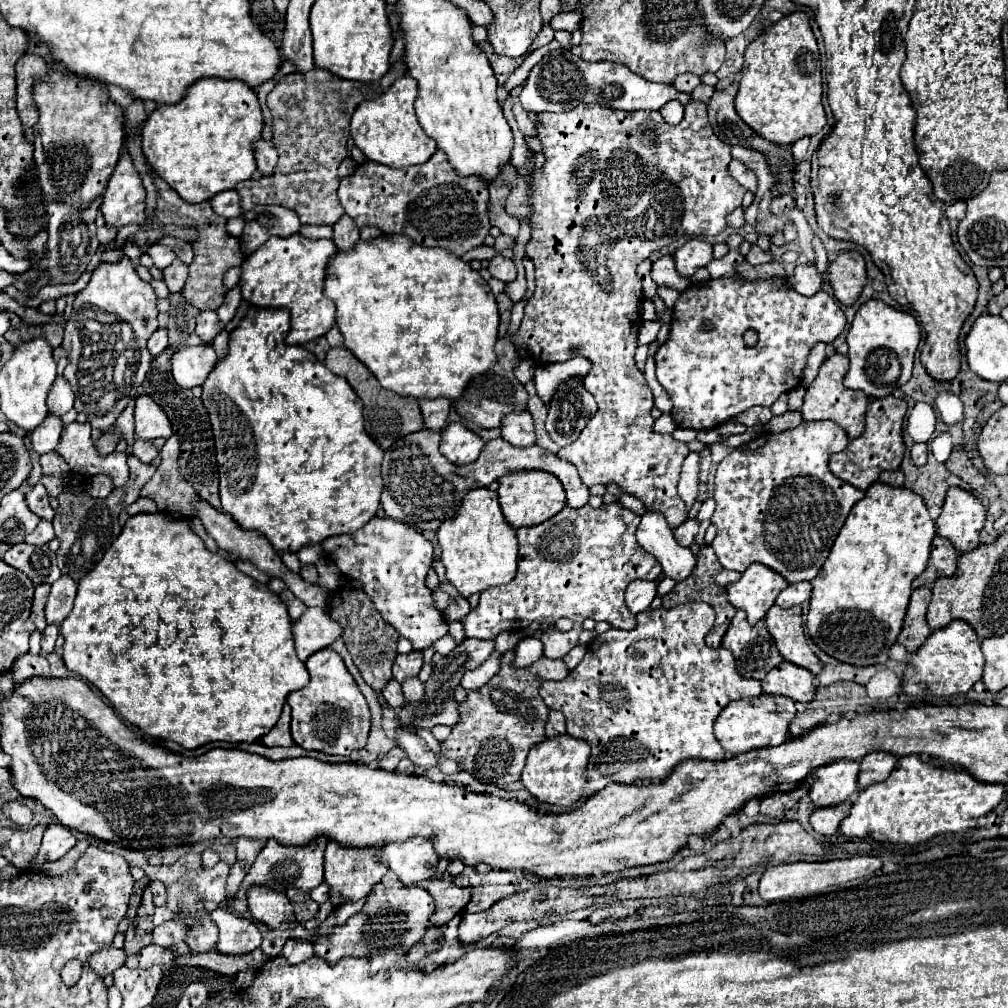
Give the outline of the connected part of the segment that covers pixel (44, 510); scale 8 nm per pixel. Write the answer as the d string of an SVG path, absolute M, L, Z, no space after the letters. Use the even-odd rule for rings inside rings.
M42 483L34 485L34 489L30 493L26 493L26 501L28 501L28 507L32 513L36 513L40 519L46 519L46 521L52 521L54 519L54 509L50 507L48 503L48 493L44 489Z

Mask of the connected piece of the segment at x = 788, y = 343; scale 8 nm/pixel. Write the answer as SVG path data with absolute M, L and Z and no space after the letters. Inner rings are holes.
M720 277L720 279L708 279L704 283L694 283L690 285L686 291L680 293L678 301L674 303L674 309L672 309L672 323L670 323L670 335L666 339L666 343L660 345L660 349L656 351L656 377L660 381L660 385L668 391L668 395L672 397L674 401L674 409L672 409L672 419L678 427L684 427L684 429L714 429L714 427L720 427L722 423L730 421L732 417L740 415L742 411L754 407L754 405L772 405L782 393L788 393L792 389L796 389L802 381L802 371L808 363L808 353L810 349L816 345L816 343L832 343L846 327L846 315L844 311L840 309L838 301L826 293L826 291L820 291L818 295L812 295L812 297L804 297L796 291L792 291L792 285L786 281L786 279L780 279L780 277L768 277L768 279L756 279L756 281L748 281L748 279L742 279L742 277ZM748 329L754 329L758 333L758 343L754 347L748 347L744 343L744 331Z

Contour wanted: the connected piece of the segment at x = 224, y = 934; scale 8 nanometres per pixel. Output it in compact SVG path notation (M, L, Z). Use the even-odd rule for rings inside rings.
M226 909L212 911L212 919L220 929L220 939L218 939L220 953L244 955L244 953L252 953L254 949L260 947L262 933L252 921L232 915Z

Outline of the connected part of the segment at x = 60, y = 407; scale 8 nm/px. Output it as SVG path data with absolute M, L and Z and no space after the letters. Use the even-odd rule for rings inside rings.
M58 375L50 393L48 393L48 409L52 415L64 415L74 407L74 391L70 383Z

